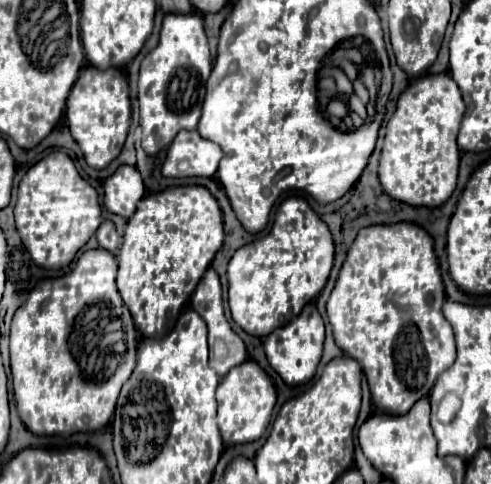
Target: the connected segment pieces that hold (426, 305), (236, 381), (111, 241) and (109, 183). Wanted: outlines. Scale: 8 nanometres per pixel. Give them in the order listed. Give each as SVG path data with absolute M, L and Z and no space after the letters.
M372 225L358 231L326 303L326 311L336 345L360 363L370 385L372 403L378 411L404 415L422 395L428 395L436 377L454 363L454 331L440 311L444 299L434 243L420 225Z
M246 359L246 363L232 367L228 375L220 379L216 389L216 401L218 427L224 443L248 443L264 435L272 417L272 409L276 405L276 389L268 373L254 359Z
M108 219L102 221L102 225L96 231L96 237L98 237L98 243L100 243L102 249L108 249L114 255L118 253L120 243L122 243L122 237L116 233L116 227L114 227L112 221L108 221Z
M120 165L104 181L104 205L108 211L122 217L130 217L136 211L136 203L144 195L144 183L140 171L132 165Z

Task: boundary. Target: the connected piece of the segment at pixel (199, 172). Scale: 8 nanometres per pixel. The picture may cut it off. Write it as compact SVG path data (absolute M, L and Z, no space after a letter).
M196 129L180 131L168 147L166 161L162 165L164 177L214 177L222 149L204 139Z

